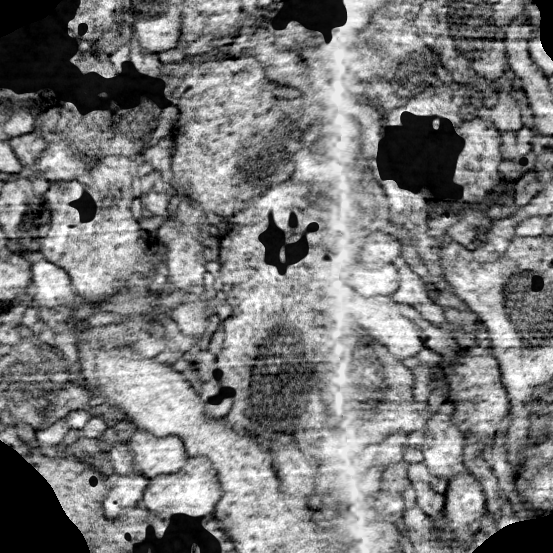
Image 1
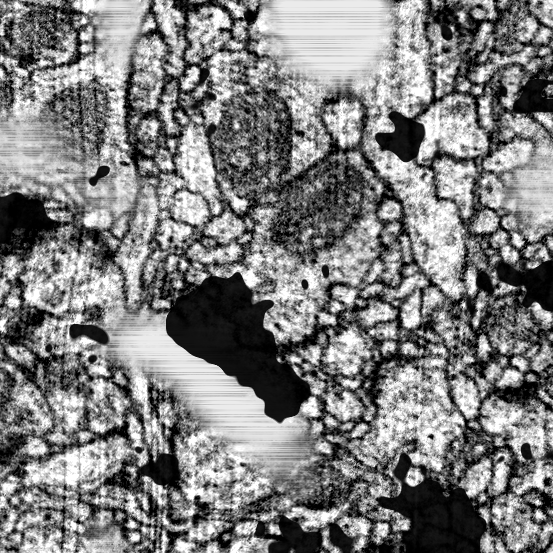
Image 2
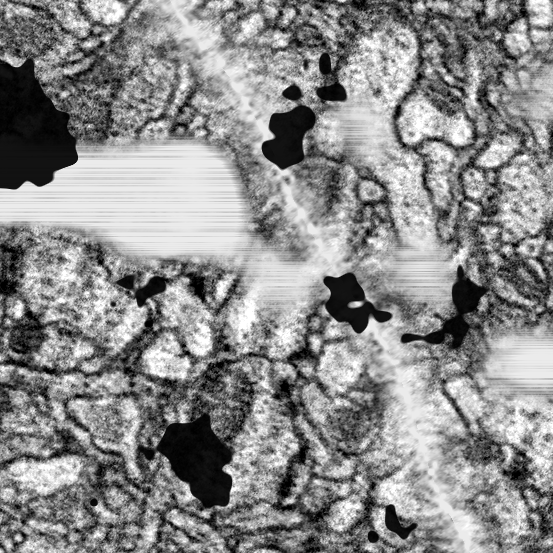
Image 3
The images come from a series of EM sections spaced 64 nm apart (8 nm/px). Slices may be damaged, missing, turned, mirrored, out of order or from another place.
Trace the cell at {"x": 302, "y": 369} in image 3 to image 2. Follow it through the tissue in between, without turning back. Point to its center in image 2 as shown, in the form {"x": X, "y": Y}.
{"x": 312, "y": 353}

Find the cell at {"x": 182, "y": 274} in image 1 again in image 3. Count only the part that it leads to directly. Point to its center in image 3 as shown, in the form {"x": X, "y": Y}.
{"x": 338, "y": 369}

